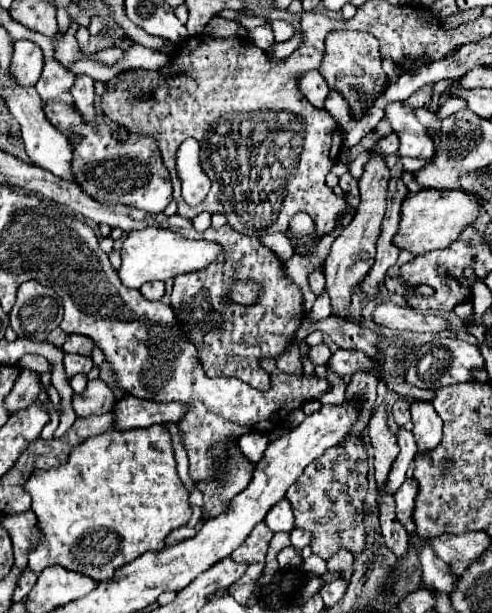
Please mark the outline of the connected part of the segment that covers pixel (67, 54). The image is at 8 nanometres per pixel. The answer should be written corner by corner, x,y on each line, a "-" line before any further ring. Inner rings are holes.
70,24
70,28
66,30
66,34
56,34
54,36
54,46
56,46
56,60
64,66
84,58
84,54
78,50
78,42
74,38
78,30
78,24
-
62,44
62,46
60,46
-
60,48
60,50
58,50

